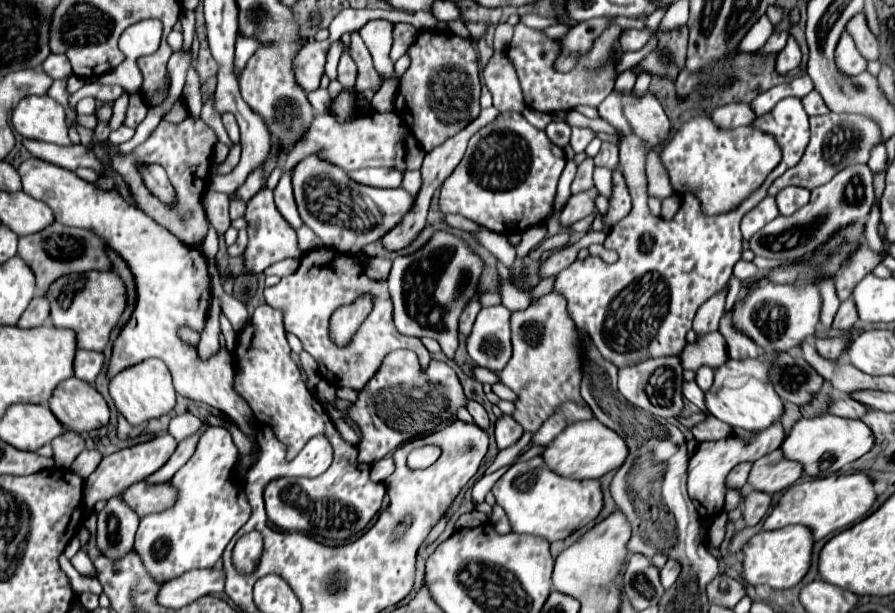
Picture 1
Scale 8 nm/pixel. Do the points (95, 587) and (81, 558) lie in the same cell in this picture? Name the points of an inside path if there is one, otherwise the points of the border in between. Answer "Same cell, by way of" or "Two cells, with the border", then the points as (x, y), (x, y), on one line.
Two cells, with the border (70, 560), (72, 565), (80, 574), (91, 579), (97, 578)

